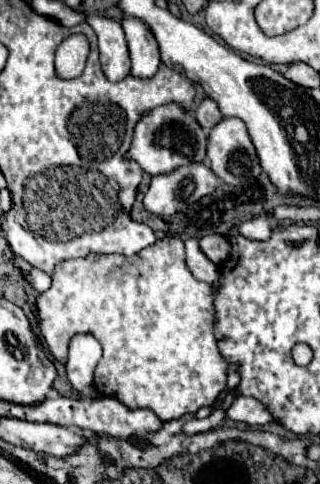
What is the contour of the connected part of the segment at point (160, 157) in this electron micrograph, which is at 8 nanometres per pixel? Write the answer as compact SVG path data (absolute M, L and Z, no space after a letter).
M164 103L142 113L140 121L134 127L134 139L128 151L128 159L134 159L146 173L170 173L176 165L188 165L188 161L202 161L206 157L206 133L194 119L190 111L186 111L178 103Z

